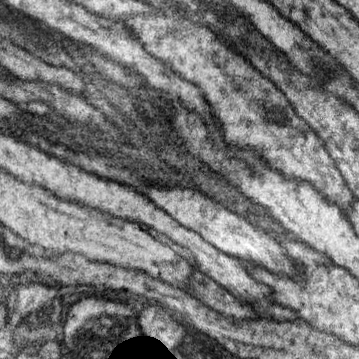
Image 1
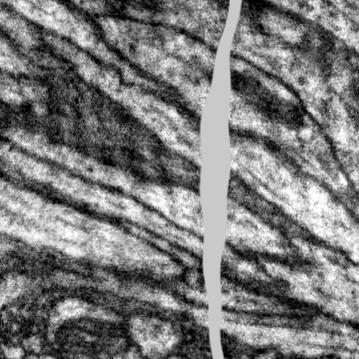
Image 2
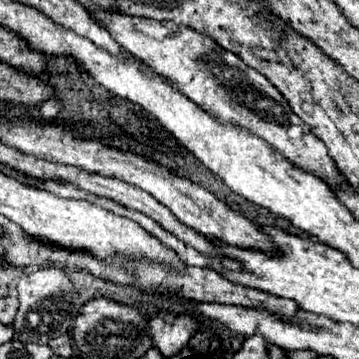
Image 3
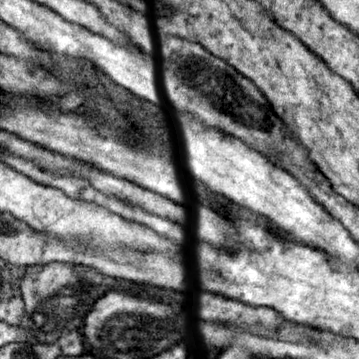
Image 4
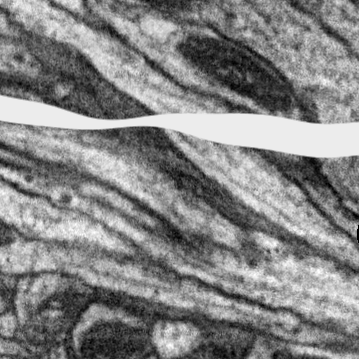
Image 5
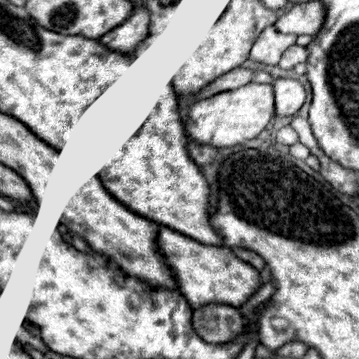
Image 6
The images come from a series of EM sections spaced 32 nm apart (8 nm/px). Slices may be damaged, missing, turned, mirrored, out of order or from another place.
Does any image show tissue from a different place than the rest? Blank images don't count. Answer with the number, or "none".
6

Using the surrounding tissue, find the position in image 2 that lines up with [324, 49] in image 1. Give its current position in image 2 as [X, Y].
[348, 45]

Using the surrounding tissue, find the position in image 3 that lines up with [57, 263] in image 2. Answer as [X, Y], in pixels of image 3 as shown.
[87, 263]

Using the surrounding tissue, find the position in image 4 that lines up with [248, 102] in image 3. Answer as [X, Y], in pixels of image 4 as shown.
[232, 108]

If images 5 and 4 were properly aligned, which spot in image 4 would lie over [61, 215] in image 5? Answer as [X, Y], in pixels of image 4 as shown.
[75, 207]

